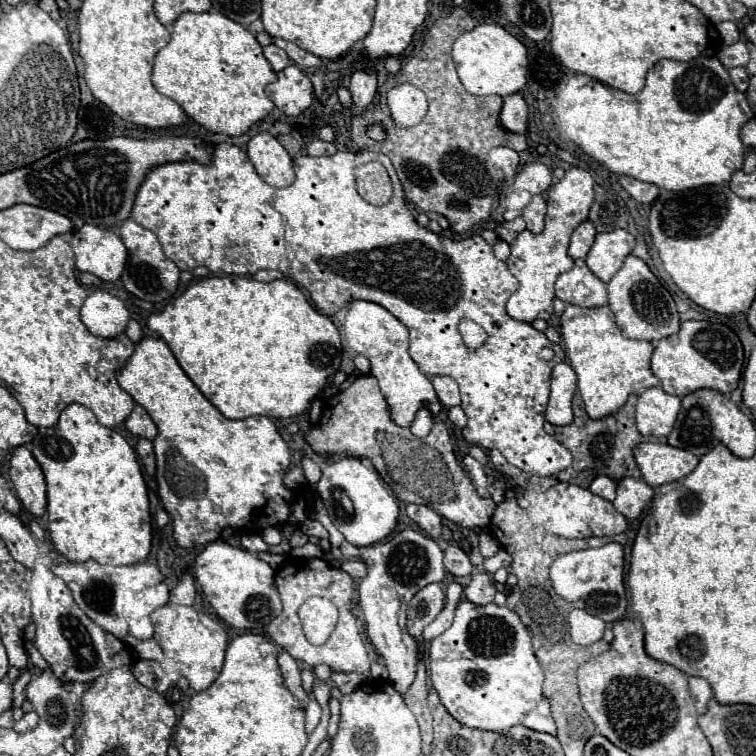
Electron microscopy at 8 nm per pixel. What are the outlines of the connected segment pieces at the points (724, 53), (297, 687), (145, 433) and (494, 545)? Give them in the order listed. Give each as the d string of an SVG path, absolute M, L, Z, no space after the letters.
M737 41L729 47L723 47L719 53L719 59L725 67L745 67L749 61L749 51L745 47L745 41Z
M279 653L277 655L277 663L279 663L279 669L281 669L281 673L283 673L283 679L285 679L285 685L287 685L287 689L295 695L295 697L299 697L301 701L307 701L309 699L309 695L303 691L303 687L301 687L301 671L299 671L299 665L297 665L297 661L289 655L289 653Z
M135 407L133 413L127 417L125 421L125 427L131 435L137 435L137 437L143 437L143 439L149 439L153 441L157 437L157 425L153 423L153 419L149 417L149 413L143 409L143 407Z
M481 531L479 533L479 551L483 557L491 557L499 551L499 541L495 541L495 535L491 535L489 531Z

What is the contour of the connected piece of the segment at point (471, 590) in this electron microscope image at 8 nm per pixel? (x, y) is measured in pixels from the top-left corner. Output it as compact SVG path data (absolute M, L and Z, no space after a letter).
M473 573L471 583L465 587L465 599L475 605L487 605L497 593L495 579L489 573Z

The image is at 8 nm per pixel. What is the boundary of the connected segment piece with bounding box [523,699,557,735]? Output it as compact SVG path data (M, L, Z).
M543 699L535 709L531 709L531 713L527 713L523 725L529 727L529 729L535 729L535 731L557 735L557 727L555 727L551 707L549 707L547 699Z

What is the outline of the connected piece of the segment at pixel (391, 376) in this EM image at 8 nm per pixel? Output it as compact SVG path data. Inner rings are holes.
M355 301L347 305L347 317L343 321L341 335L342 351L349 355L365 355L371 363L371 375L379 381L381 393L385 395L387 409L391 409L391 421L401 427L409 427L415 419L415 413L427 405L431 415L441 411L441 403L435 395L435 389L427 375L421 373L419 365L409 355L409 331L407 327L393 317L387 309L369 301Z

